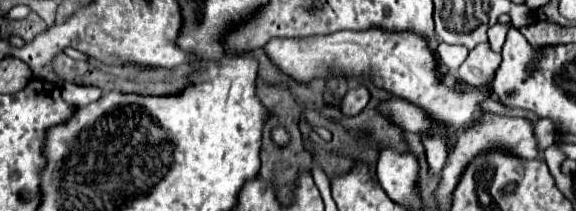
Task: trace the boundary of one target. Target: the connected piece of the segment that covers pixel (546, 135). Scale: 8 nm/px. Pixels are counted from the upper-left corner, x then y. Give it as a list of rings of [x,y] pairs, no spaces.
[[[538,119],[534,123],[534,135],[536,135],[536,143],[538,143],[540,151],[550,147],[554,143],[554,125],[552,125],[552,121],[550,119]]]

